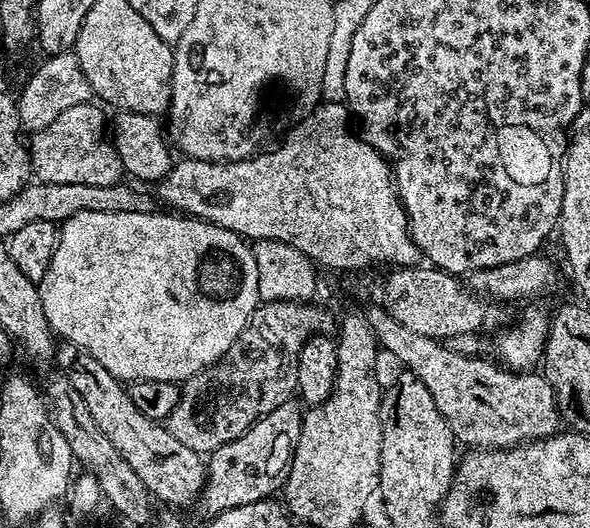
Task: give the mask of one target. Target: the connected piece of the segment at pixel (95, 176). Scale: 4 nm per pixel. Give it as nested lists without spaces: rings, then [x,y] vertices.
[[[92,101],[75,104],[75,108],[67,108],[45,130],[38,130],[32,135],[31,170],[36,181],[47,184],[99,184],[100,186],[115,186],[122,181],[123,171],[117,149],[113,147],[110,131],[107,129],[106,111],[100,105],[93,106]]]

